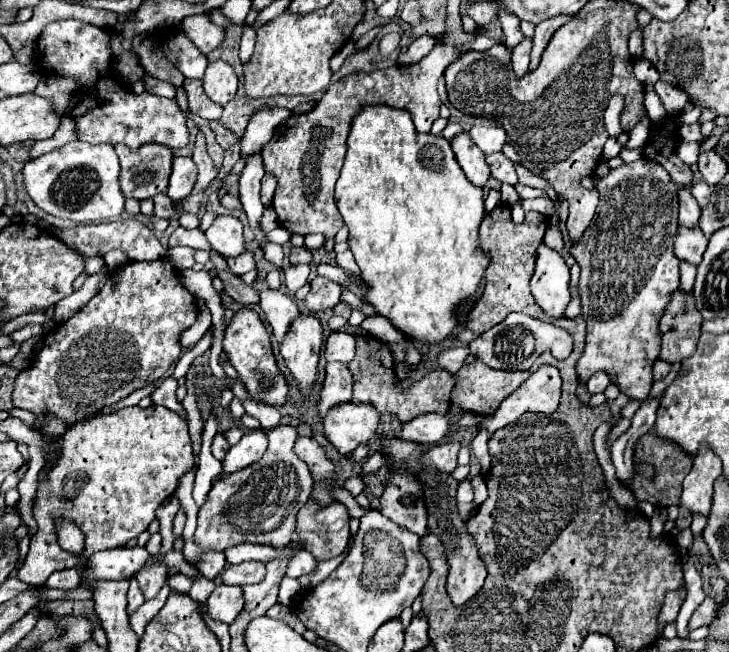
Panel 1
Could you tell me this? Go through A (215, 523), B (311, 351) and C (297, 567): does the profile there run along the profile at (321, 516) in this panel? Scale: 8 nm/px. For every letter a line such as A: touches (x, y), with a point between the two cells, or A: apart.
A: touches (297, 515)
B: apart
C: touches (312, 554)

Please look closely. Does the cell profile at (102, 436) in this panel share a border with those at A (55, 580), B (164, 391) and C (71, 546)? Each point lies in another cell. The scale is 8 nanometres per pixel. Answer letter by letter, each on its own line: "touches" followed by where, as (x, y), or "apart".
A: touches (59, 570)
B: touches (170, 410)
C: touches (62, 546)

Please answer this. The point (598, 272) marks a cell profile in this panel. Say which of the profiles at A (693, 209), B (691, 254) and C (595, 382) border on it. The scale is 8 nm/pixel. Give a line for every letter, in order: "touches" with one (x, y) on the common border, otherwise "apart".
A: touches (678, 206)
B: touches (673, 246)
C: touches (599, 371)

